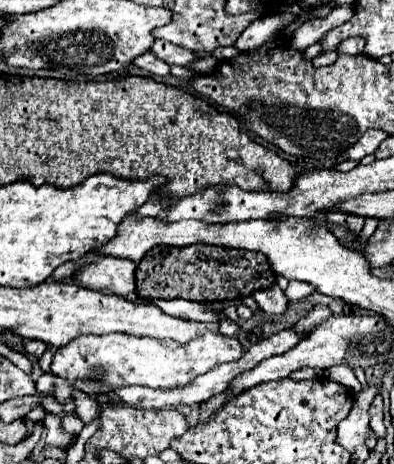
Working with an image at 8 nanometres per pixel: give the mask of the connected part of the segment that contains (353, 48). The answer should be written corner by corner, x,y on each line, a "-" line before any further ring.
347,38
337,48
337,54
339,56
359,56
363,52
363,46
365,46
365,40
363,38

